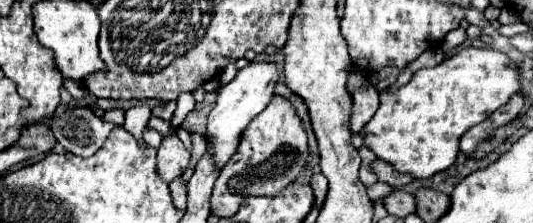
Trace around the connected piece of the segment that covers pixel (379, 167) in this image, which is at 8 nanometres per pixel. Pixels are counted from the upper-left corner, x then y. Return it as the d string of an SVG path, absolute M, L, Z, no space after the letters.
M375 159L375 161L371 163L371 171L377 175L379 181L389 183L389 185L393 185L393 187L401 187L401 185L405 185L405 183L411 181L409 175L403 175L403 173L399 173L399 171L395 171L395 167L393 167L391 163L385 163L383 159Z

